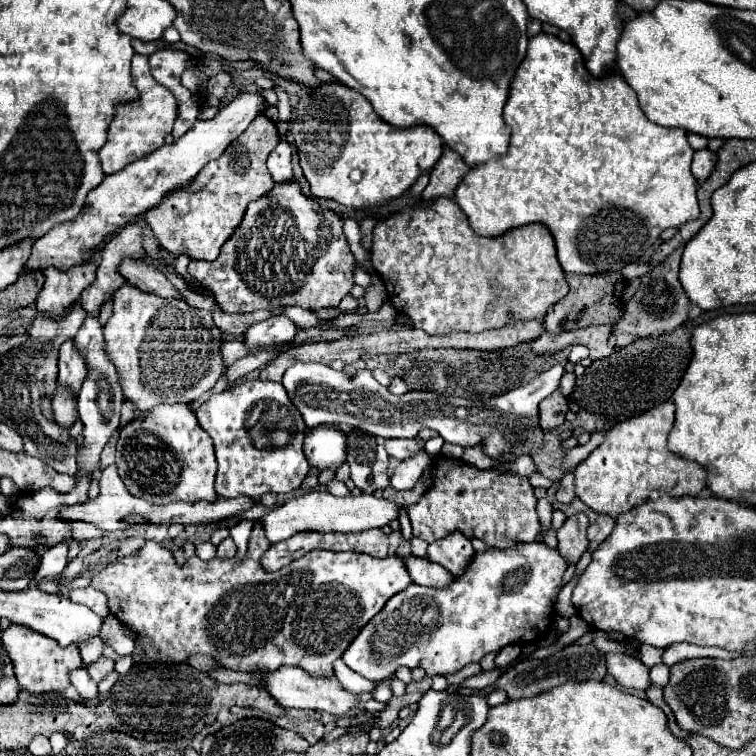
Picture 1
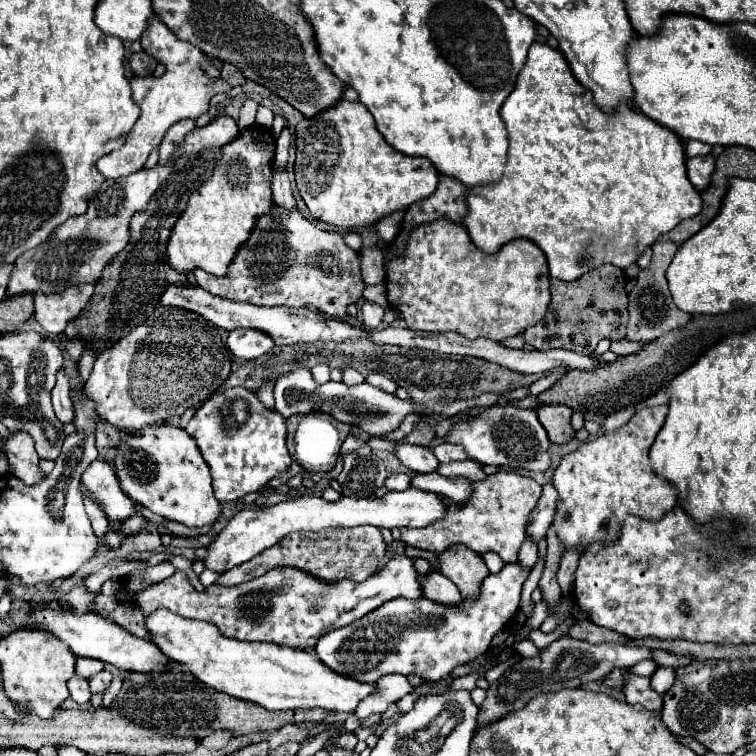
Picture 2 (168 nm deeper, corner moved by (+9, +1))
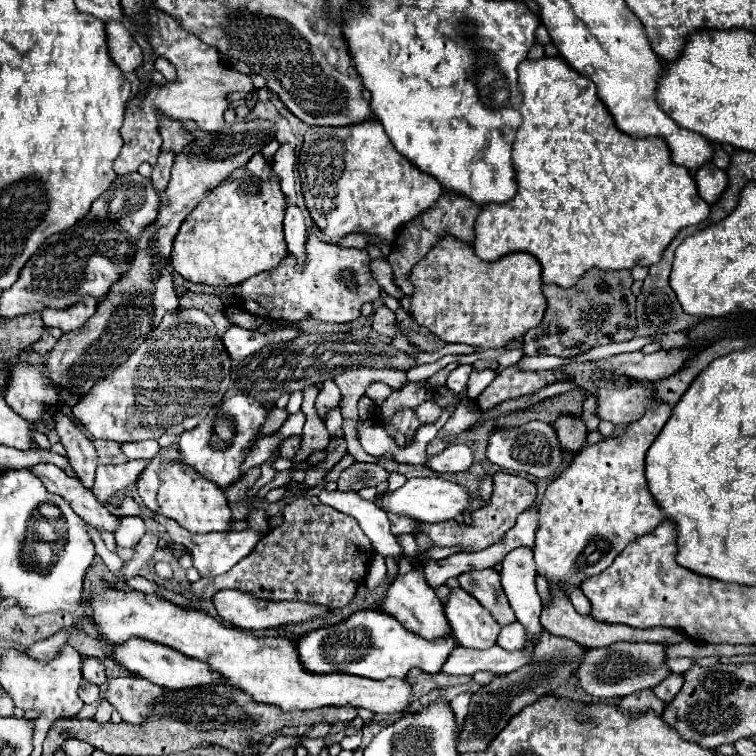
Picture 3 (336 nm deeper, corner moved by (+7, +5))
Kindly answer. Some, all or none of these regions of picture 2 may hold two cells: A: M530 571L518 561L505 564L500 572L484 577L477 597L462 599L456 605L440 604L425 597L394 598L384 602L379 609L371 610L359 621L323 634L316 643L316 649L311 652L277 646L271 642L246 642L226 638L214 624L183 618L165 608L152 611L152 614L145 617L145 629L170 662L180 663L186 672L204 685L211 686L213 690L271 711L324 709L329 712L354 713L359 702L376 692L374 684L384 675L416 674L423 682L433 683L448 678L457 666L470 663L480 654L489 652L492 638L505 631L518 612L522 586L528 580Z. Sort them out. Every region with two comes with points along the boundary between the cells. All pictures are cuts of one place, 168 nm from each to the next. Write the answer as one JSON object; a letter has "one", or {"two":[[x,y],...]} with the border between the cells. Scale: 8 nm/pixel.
{"A":{"two":[[314,650],[316,656],[329,668],[345,676],[350,676],[357,681],[373,684]]}}

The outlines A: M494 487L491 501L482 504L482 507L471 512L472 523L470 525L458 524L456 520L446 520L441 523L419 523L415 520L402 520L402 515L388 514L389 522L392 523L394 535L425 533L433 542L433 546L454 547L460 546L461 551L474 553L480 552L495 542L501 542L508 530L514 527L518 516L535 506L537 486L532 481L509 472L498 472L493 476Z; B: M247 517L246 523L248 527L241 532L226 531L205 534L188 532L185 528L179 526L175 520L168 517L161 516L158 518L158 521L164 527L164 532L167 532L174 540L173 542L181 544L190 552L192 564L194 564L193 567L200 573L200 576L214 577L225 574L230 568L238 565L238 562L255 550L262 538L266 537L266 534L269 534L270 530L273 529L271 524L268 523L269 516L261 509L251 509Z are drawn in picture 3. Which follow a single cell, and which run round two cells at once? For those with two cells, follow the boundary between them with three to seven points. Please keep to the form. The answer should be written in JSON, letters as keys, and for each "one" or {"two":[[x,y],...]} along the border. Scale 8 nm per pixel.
{"A":"one","B":"one"}

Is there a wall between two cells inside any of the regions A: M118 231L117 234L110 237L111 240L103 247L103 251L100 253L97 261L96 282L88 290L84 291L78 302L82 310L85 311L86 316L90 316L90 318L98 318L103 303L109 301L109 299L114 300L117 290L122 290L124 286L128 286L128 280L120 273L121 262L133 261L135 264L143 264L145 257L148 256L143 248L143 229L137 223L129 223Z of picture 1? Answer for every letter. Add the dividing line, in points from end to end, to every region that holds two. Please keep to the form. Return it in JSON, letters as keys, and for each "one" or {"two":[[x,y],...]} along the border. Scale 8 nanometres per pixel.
{"A":"one"}

